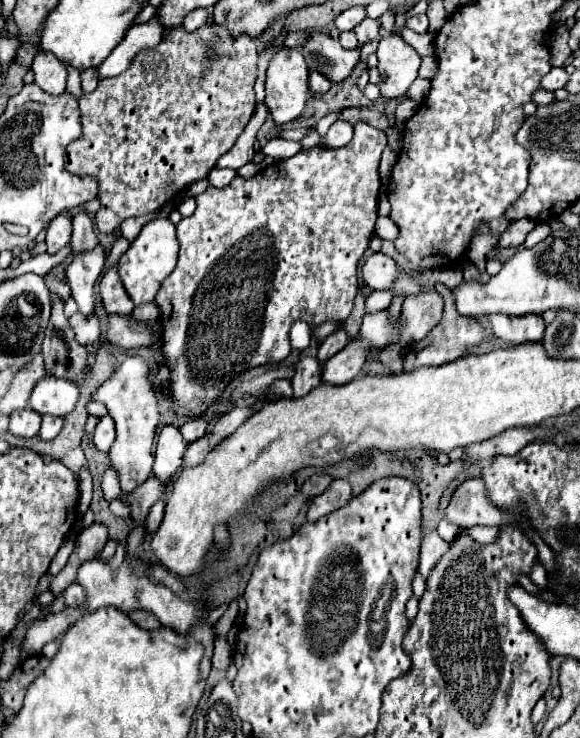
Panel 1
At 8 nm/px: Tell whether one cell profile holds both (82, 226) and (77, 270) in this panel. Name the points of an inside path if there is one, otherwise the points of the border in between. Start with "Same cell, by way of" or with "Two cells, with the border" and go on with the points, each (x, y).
Two cells, with the border (71, 256), (83, 255), (85, 252), (92, 252), (95, 248), (98, 248), (100, 246)

